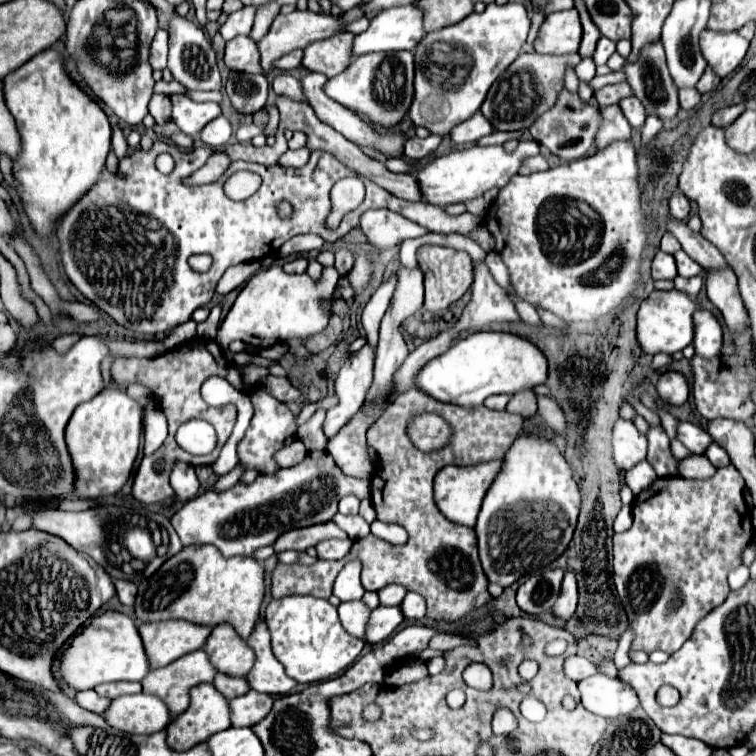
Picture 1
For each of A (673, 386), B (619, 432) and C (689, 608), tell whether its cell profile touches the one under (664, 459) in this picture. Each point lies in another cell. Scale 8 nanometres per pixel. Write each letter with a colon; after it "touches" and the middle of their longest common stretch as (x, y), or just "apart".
A: apart
B: touches (647, 446)
C: touches (667, 476)

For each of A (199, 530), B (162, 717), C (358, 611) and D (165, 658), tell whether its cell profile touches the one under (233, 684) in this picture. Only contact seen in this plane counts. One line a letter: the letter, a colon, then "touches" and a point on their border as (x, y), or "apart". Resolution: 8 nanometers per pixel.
A: apart
B: apart
C: apart
D: apart

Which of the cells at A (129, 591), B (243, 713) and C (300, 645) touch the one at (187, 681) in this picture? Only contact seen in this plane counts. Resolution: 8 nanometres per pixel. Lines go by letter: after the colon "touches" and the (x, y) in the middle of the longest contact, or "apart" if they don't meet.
A: apart
B: apart
C: apart

